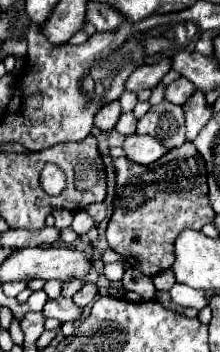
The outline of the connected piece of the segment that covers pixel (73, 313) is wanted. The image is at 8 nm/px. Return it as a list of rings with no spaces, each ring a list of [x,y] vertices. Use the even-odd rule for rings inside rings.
[[[58,297],[58,299],[46,301],[42,313],[44,313],[44,317],[56,317],[58,321],[76,321],[80,317],[82,309],[76,307],[72,299]]]

